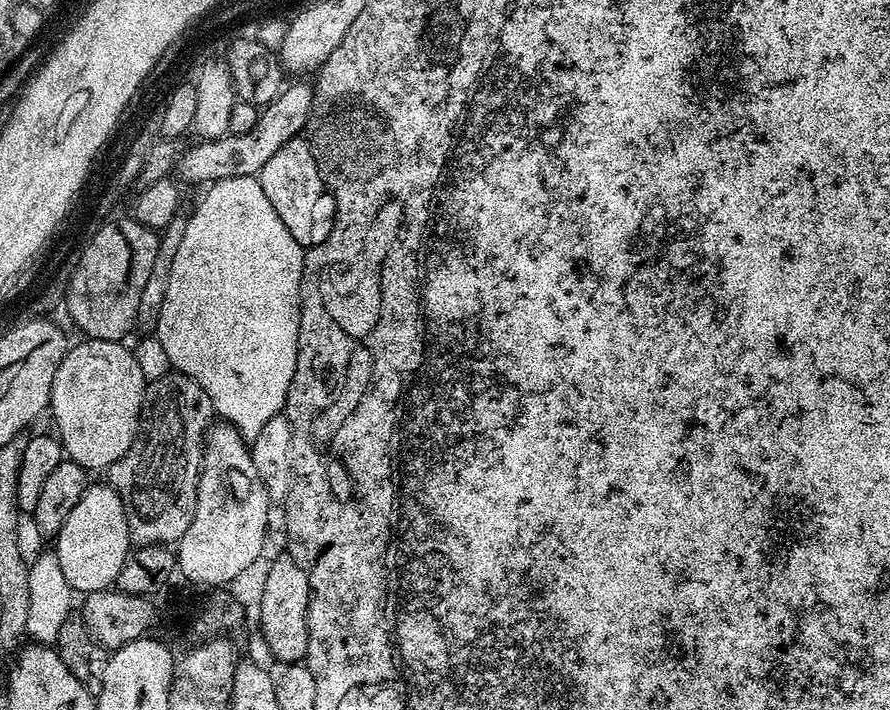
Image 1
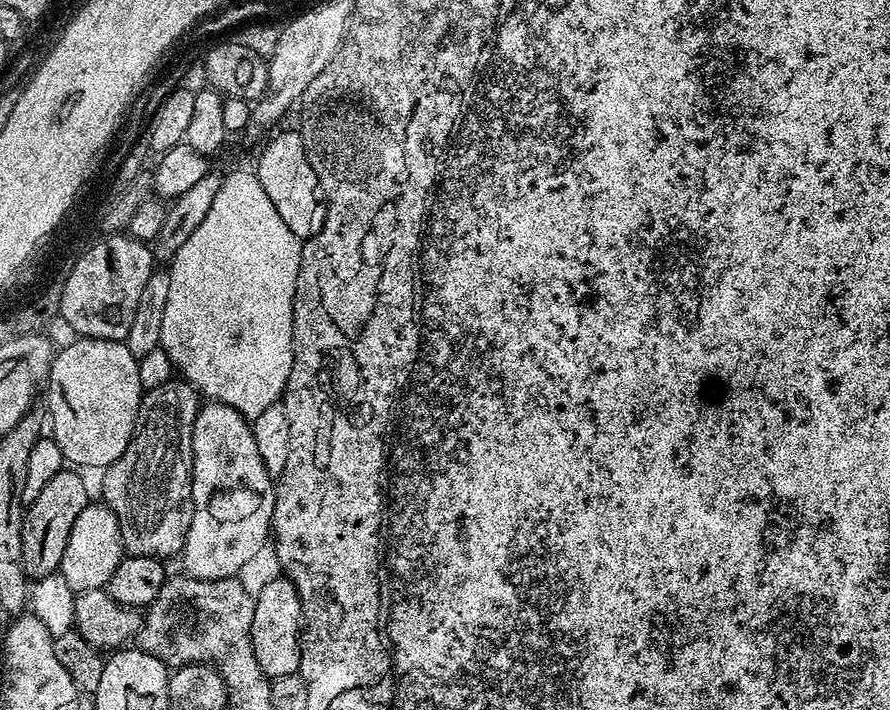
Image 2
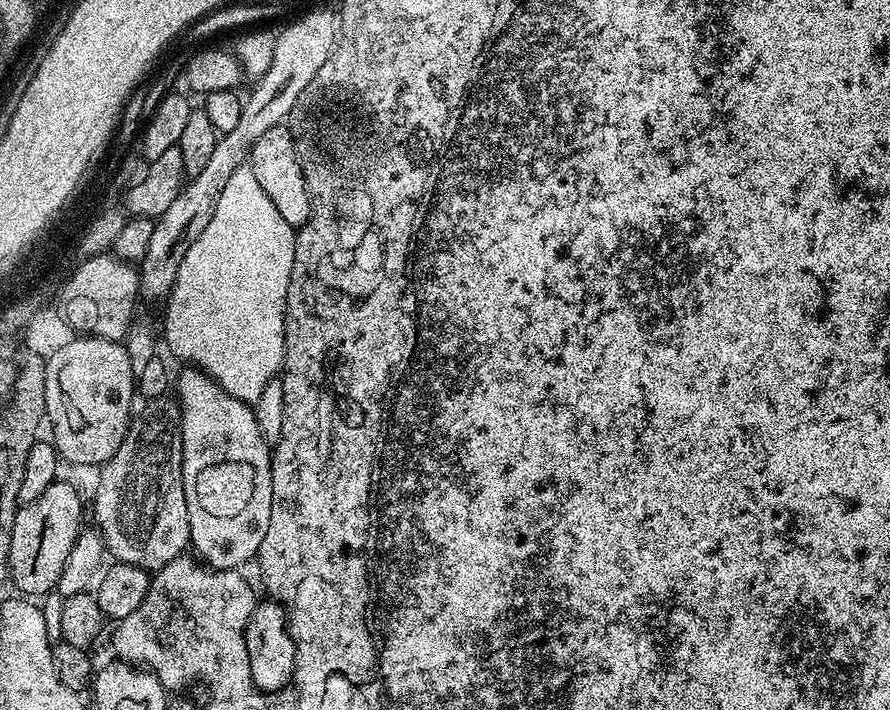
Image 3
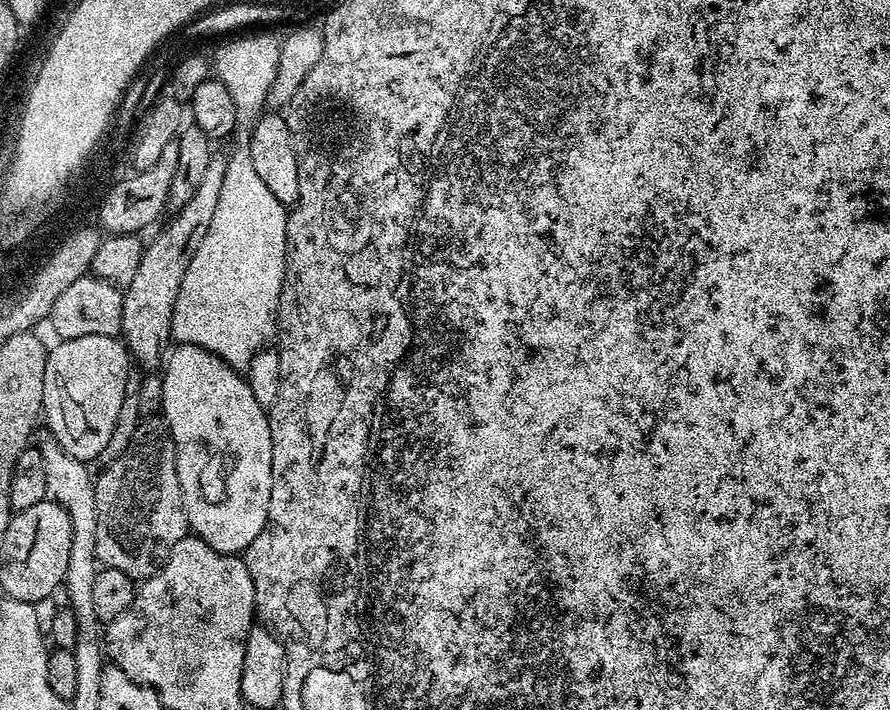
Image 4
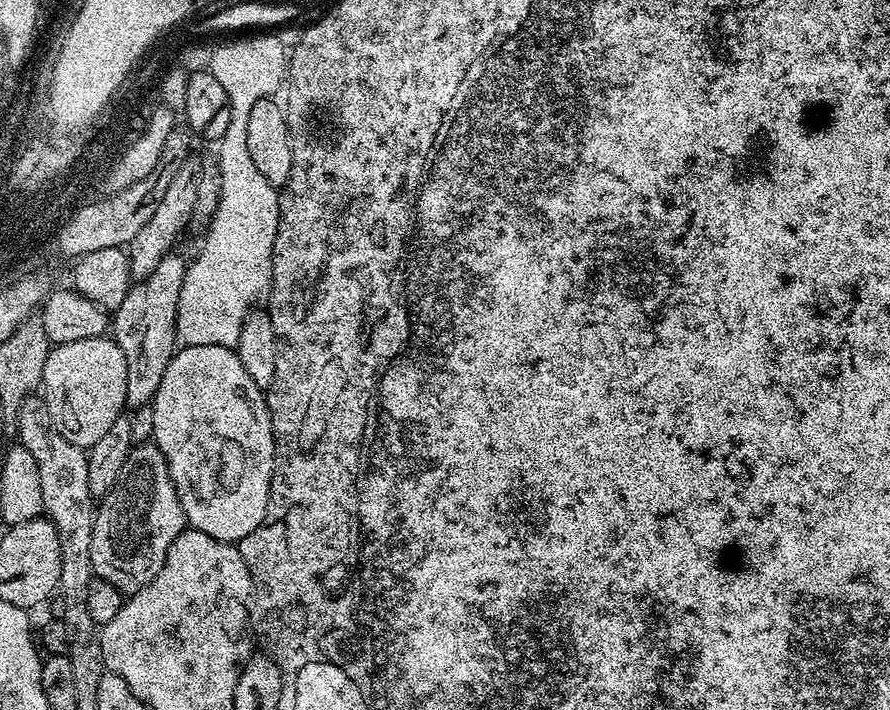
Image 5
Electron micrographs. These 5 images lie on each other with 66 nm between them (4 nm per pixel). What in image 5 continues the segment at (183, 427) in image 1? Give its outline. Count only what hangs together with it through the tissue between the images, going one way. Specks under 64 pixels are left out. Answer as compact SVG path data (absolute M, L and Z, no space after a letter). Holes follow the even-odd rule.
M154 442L137 443L128 453L128 460L121 468L120 477L95 509L90 542L93 573L99 579L110 582L110 586L114 586L125 597L132 596L146 587L158 574L158 570L162 570L174 538L178 538L185 527L184 511L178 502L178 494L174 490L174 482L170 478L164 455Z

